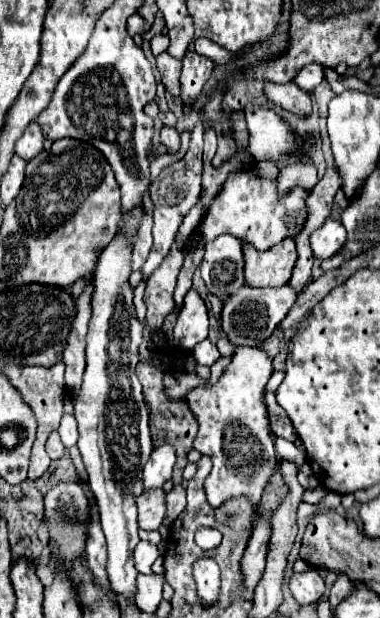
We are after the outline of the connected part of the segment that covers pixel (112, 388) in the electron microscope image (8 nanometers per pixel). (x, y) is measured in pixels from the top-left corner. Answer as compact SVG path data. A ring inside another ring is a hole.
M136 206L128 210L124 228L118 230L118 234L112 238L112 242L102 250L98 266L94 270L94 292L92 292L92 318L88 324L86 334L86 372L82 388L76 396L72 396L74 402L74 416L78 422L78 448L84 460L84 466L88 470L88 484L90 490L98 502L100 512L100 524L108 542L108 578L116 594L124 594L126 598L134 598L134 580L138 576L138 570L134 568L134 546L138 544L138 524L136 524L136 498L144 492L142 484L142 468L148 462L152 454L152 436L148 428L148 406L144 402L142 386L134 374L134 368L138 364L138 346L142 342L144 324L136 316L134 308L134 290L130 286L130 272L132 272L132 248L134 248L134 236L140 228L140 220L144 216L144 208Z

